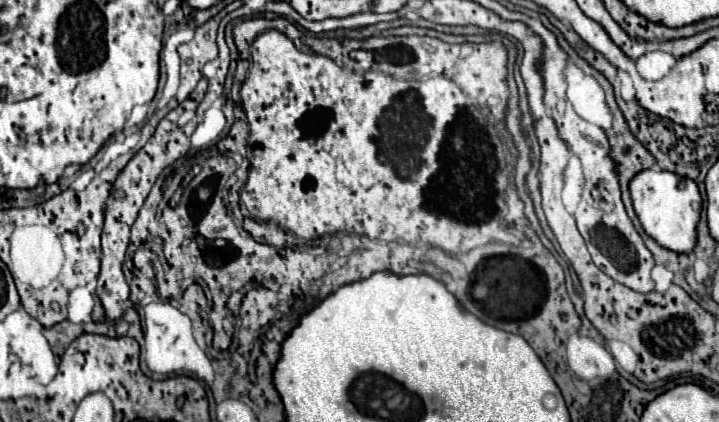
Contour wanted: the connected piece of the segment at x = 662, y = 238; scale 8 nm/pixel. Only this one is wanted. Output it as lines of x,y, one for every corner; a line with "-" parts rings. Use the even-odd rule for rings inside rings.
650,167
650,169
638,171
630,179
628,187
630,187
634,211
644,231
670,251
690,253
692,247
696,245
696,223
702,209
702,197
700,197
698,185
688,177

